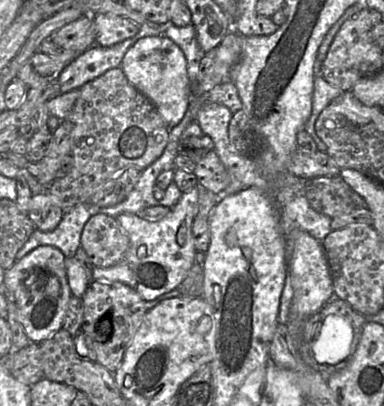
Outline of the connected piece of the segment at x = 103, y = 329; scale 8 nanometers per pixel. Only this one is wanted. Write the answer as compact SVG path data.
M91 281L83 300L81 330L91 339L97 355L97 363L112 374L123 361L125 351L139 329L146 314L145 302L138 293L121 282Z

